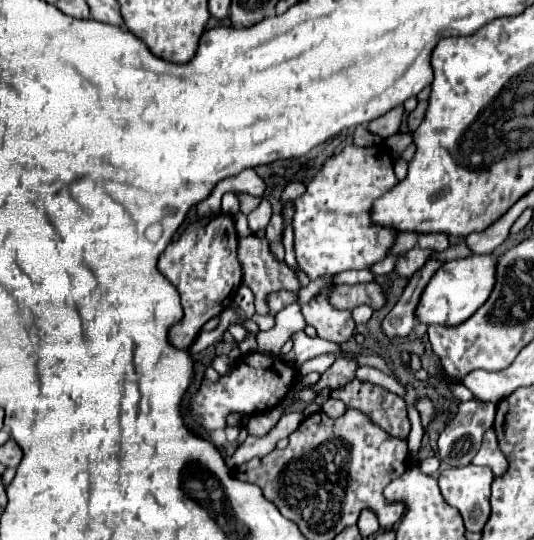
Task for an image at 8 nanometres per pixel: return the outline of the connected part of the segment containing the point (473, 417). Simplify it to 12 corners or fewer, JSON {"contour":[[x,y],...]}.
{"contour":[[472,398],[438,438],[446,466],[468,466],[494,402]]}

